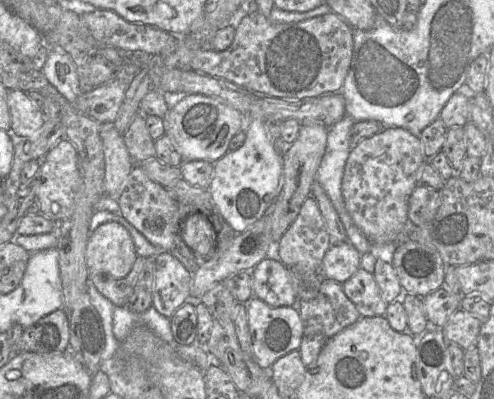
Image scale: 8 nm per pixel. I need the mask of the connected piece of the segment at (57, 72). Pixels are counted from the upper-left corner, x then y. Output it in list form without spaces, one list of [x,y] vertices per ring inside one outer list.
[[[49,50],[42,73],[69,103],[74,102],[80,94],[76,66],[65,52]]]

